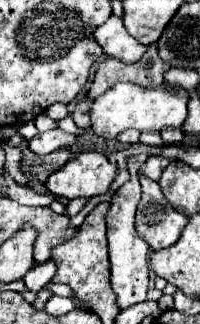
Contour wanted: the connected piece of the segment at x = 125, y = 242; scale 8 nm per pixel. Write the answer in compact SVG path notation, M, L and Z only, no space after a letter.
M141 152L129 158L129 174L131 180L123 184L115 196L111 198L111 208L107 214L107 240L109 240L109 260L111 260L111 286L117 294L117 308L129 308L137 302L147 300L147 286L149 286L149 244L139 238L135 232L135 208L141 200L141 186L137 180L137 172L143 162L149 158L149 152Z

